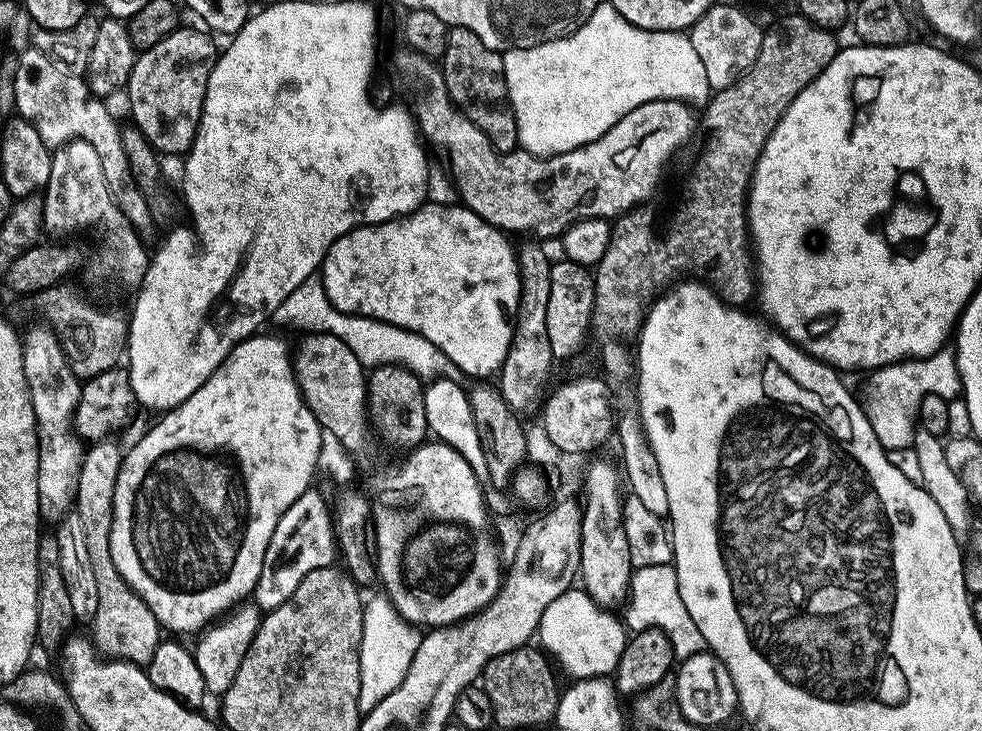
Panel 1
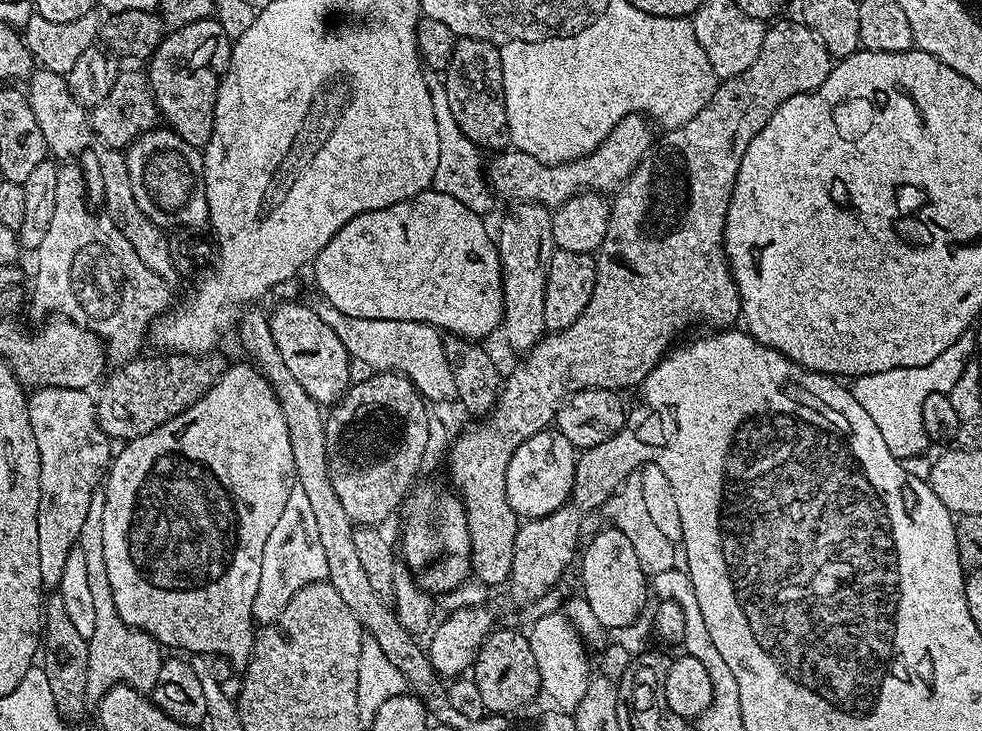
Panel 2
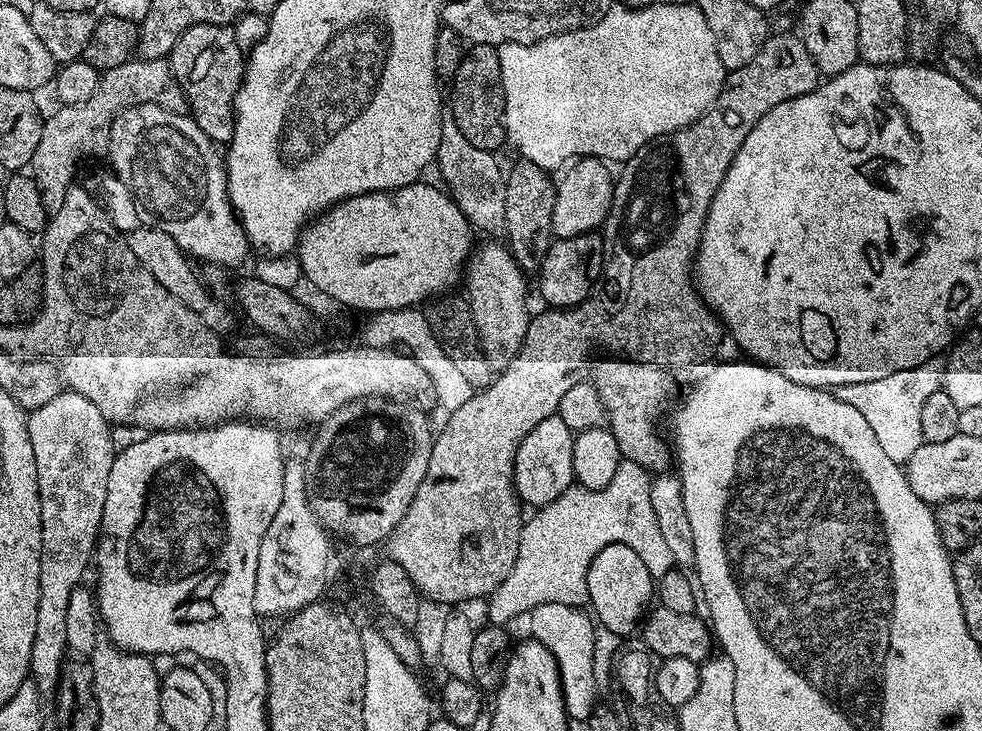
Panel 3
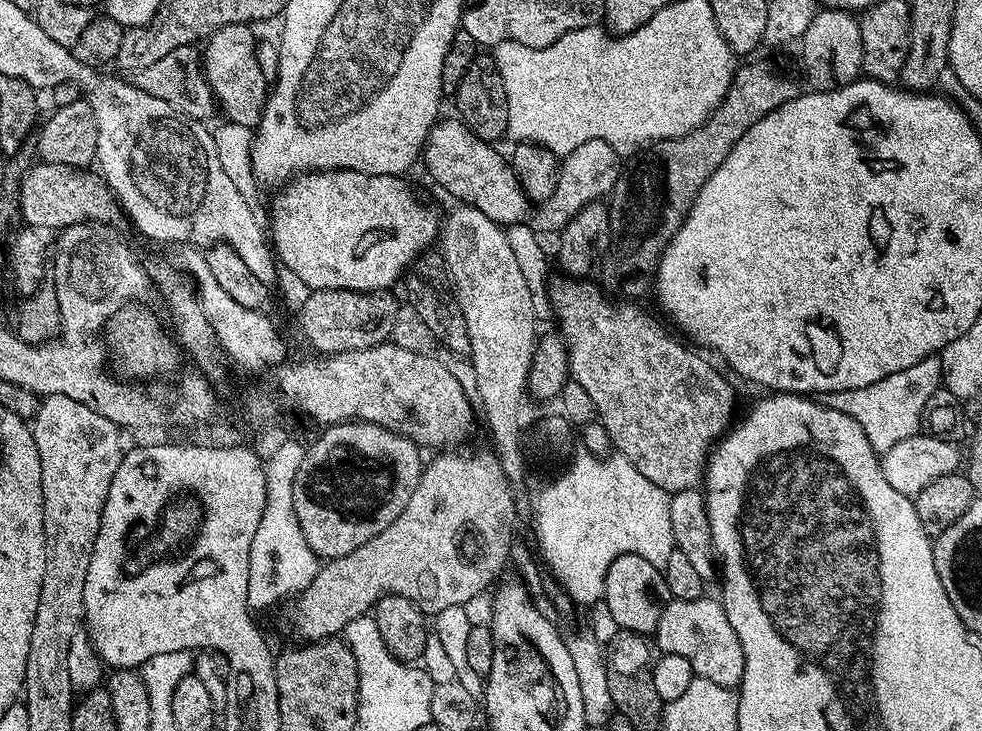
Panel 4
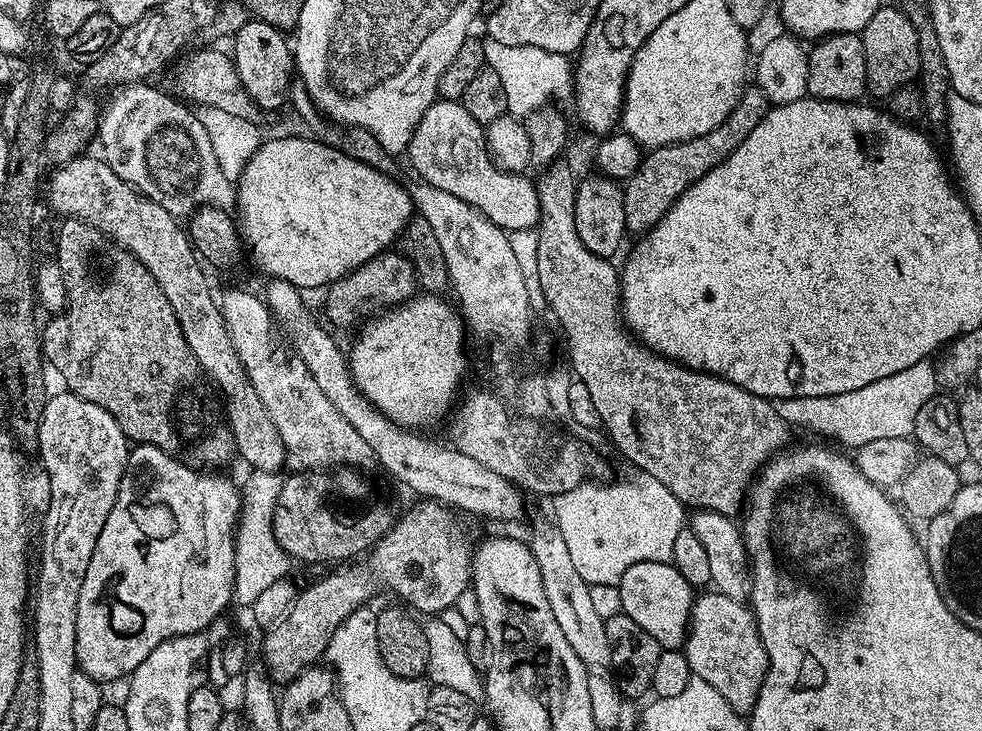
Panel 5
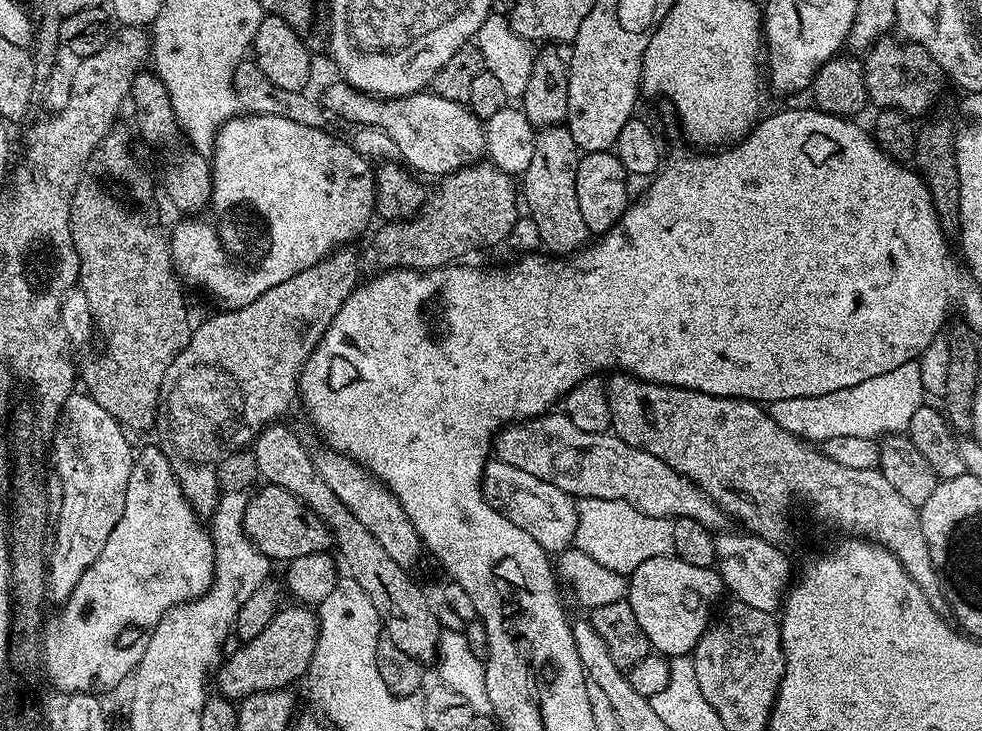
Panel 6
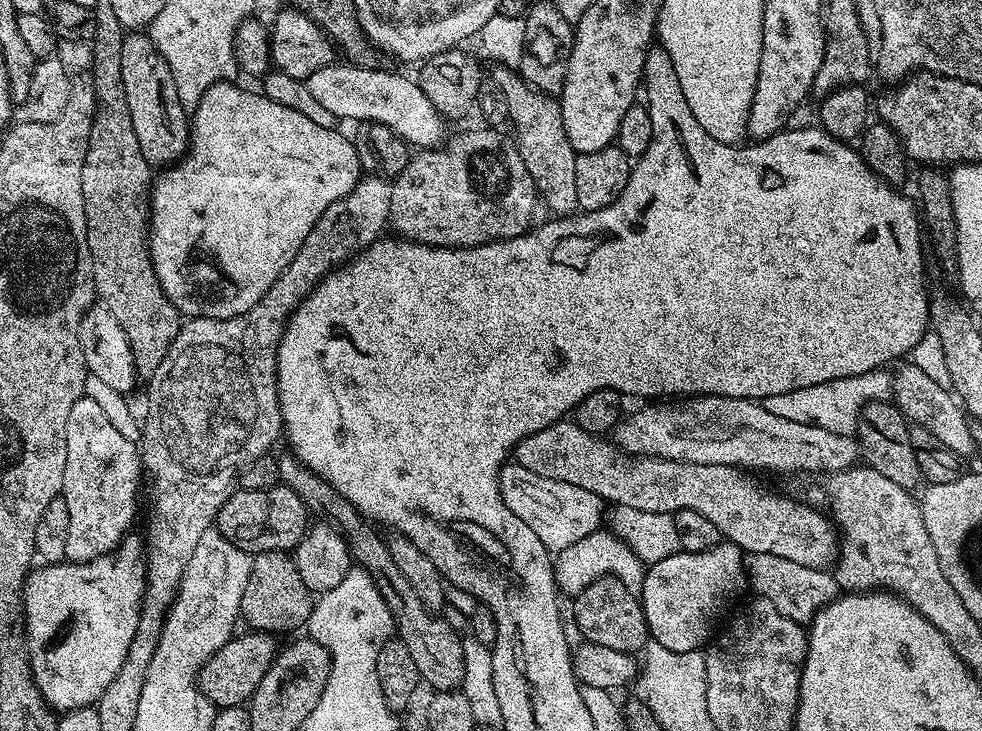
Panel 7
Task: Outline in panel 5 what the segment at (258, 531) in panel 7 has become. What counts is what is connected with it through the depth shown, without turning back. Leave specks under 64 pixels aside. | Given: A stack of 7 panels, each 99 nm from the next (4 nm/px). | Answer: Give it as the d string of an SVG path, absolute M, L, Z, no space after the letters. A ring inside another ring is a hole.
M347 466L335 470L296 470L289 480L287 477L281 483L272 525L274 538L278 538L278 546L282 546L287 556L304 564L336 566L363 557L377 540L390 531L394 515L388 509L387 502L376 493L375 486L362 473Z

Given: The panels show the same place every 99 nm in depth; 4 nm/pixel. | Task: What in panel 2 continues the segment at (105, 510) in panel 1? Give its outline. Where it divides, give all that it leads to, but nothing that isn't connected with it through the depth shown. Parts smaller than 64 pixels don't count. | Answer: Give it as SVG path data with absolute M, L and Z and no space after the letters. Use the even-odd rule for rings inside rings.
M98 490L90 502L90 511L82 526L78 547L86 557L88 584L92 591L95 611L94 634L90 634L88 653L90 662L86 670L86 697L89 701L99 702L114 686L125 684L145 694L151 693L158 682L158 670L162 670L166 656L162 646L150 634L140 628L132 628L118 614L114 606L114 594L110 590L110 578L106 574L106 554L102 546L102 510L104 493Z

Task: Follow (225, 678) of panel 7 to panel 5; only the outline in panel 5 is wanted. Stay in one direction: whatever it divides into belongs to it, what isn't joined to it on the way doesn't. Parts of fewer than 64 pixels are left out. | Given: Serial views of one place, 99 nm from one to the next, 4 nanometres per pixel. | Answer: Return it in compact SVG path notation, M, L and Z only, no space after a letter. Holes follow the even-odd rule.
M424 498L416 503L420 504L414 505L401 520L399 517L390 531L377 540L359 562L348 562L343 566L333 567L329 576L314 581L305 592L304 589L297 591L296 603L286 614L286 619L263 633L264 645L260 648L261 654L264 655L262 668L269 680L283 686L308 668L319 665L325 659L330 638L334 638L334 630L338 630L338 626L350 614L365 607L369 603L368 599L383 588L389 588L394 595L401 596L405 600L401 601L417 613L441 614L447 608L461 603L460 595L469 591L472 582L474 540L468 537L467 530L460 525L460 516L452 508L445 507L439 500L431 498Z

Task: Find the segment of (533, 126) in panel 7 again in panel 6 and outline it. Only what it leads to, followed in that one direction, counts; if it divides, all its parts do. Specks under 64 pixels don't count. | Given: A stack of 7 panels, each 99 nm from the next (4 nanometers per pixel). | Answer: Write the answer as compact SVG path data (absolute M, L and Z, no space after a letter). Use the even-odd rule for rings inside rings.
M567 126L539 129L531 155L530 164L522 175L522 200L526 205L527 215L532 216L538 226L540 244L552 254L568 254L584 244L584 239L590 236L586 221L582 218L582 210L578 206L578 186L576 185L576 171L581 153L578 151L574 138Z

